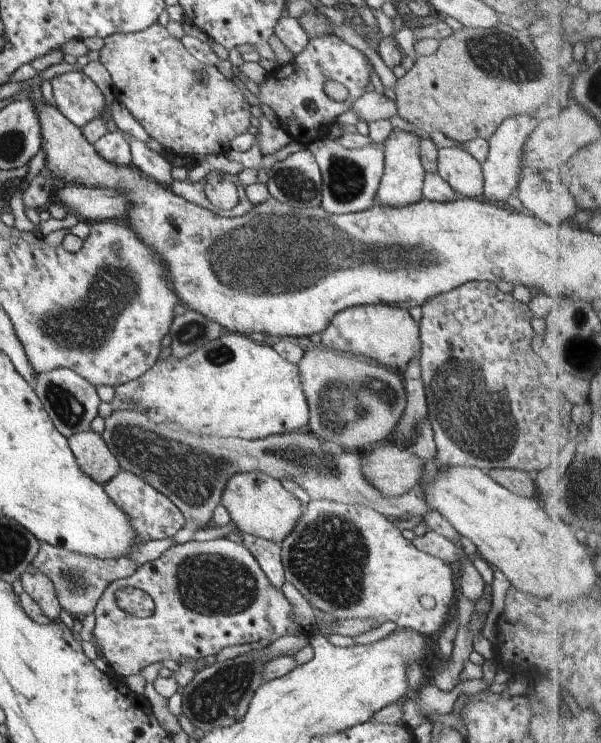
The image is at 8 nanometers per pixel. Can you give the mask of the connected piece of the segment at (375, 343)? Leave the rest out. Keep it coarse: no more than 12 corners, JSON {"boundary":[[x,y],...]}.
{"boundary":[[408,309],[337,312],[320,347],[403,370],[421,352]]}

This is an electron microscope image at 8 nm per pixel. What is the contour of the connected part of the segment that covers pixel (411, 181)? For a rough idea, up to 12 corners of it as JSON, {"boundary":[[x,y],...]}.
{"boundary":[[394,128],[375,204],[423,196],[421,138]]}

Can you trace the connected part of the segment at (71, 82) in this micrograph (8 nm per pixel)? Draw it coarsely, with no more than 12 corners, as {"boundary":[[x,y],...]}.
{"boundary":[[82,70],[51,84],[57,109],[78,128],[103,114],[104,95]]}

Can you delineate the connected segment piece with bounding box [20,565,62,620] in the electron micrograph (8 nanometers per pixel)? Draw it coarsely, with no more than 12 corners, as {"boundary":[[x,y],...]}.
{"boundary":[[30,565],[23,590],[51,620],[62,610],[55,584]]}

